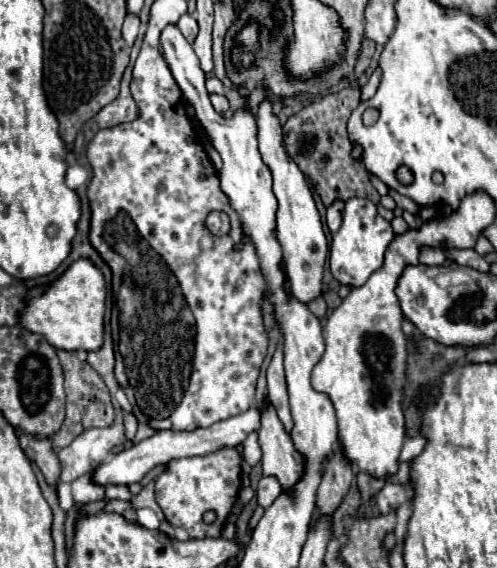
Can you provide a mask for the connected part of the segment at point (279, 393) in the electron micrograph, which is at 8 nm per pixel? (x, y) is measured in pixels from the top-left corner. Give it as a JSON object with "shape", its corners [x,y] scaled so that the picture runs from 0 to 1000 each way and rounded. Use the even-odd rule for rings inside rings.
{"shape":[[[559,606],[547,637],[539,644],[539,701],[547,715],[559,725],[559,736],[567,739],[571,754],[584,761],[588,757],[588,732],[584,732],[584,715],[579,715],[579,687],[575,687],[575,665],[571,665],[571,641],[567,641],[567,609]]]}

